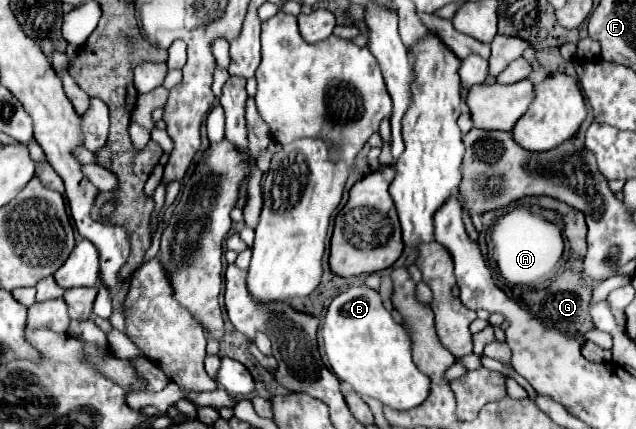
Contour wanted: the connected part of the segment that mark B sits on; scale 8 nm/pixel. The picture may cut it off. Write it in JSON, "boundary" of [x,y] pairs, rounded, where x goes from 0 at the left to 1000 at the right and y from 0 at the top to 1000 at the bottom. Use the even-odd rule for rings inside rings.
{"boundary":[[[557,667],[531,685],[506,741],[506,783],[519,862],[566,923],[594,928],[616,956],[645,956],[670,932],[676,881],[648,844],[642,769],[616,741],[591,676]]]}

